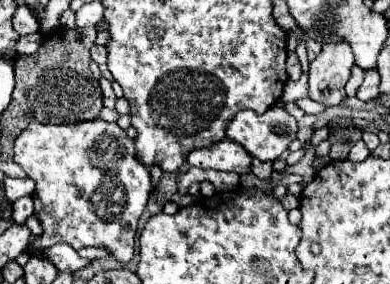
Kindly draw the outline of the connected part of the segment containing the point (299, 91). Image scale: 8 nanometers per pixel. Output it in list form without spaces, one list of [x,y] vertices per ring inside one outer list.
[[[303,73],[295,82],[288,80],[283,88],[283,104],[294,102],[297,99],[308,97],[308,74]]]

